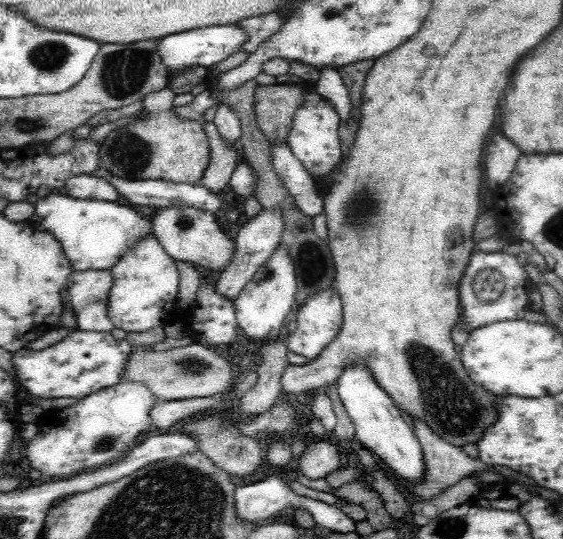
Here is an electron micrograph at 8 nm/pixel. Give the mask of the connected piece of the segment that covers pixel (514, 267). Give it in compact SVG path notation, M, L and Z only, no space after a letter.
M479 250L473 252L459 284L459 304L463 312L461 320L451 330L453 342L463 346L469 338L469 332L481 326L507 320L523 320L525 312L531 310L531 302L527 296L531 288L533 284L529 282L527 270L519 264L517 256L505 252L479 252Z

